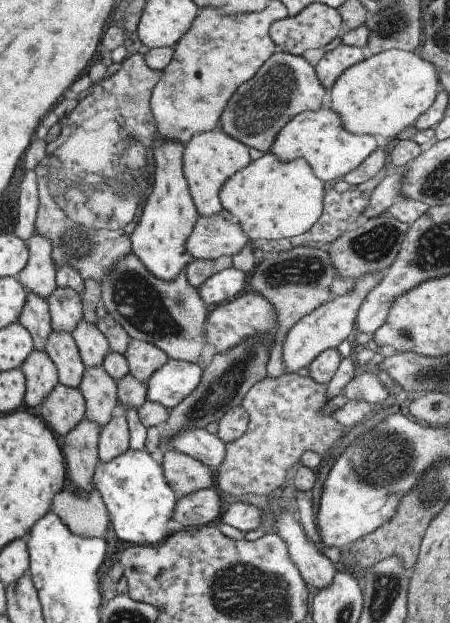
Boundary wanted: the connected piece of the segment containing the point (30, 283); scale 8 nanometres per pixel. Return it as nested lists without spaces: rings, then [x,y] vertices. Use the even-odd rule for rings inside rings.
[[[34,231],[25,241],[28,258],[25,267],[16,275],[17,280],[35,295],[46,299],[56,288],[55,266],[51,260],[51,242],[43,234]]]

